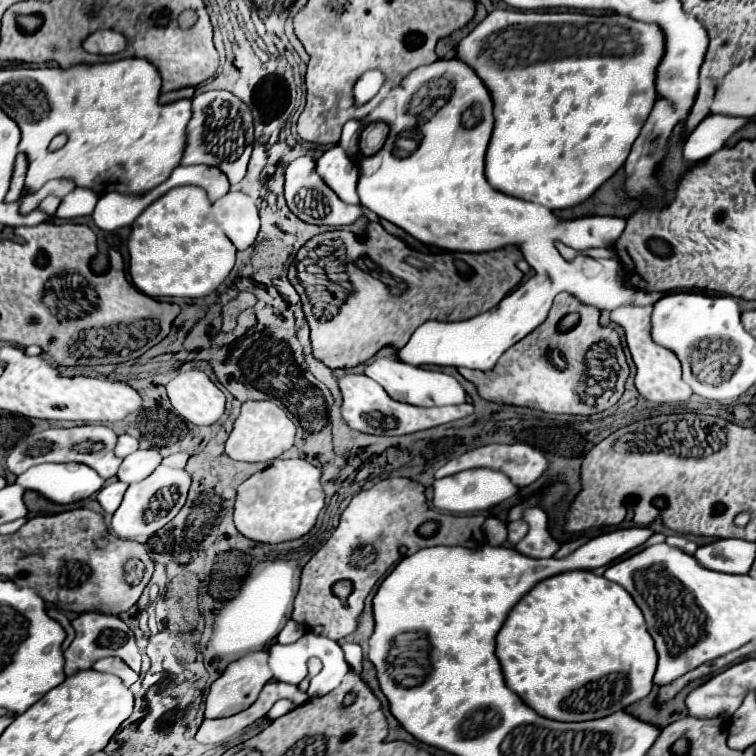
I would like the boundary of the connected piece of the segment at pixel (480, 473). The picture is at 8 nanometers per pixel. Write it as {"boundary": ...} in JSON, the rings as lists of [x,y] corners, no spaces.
{"boundary":[[[470,469],[470,471],[460,471],[456,475],[444,477],[434,481],[434,507],[442,511],[452,511],[452,513],[466,513],[466,511],[484,511],[490,509],[504,499],[512,497],[518,491],[518,487],[510,481],[500,471],[494,469]]]}

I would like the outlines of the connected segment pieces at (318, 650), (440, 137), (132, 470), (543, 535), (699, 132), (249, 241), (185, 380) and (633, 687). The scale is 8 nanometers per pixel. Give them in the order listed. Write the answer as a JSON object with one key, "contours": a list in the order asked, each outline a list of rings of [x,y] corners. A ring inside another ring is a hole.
{"contours":[[[[304,633],[294,645],[274,643],[268,649],[268,667],[272,669],[272,675],[274,675],[276,681],[300,685],[308,675],[308,659],[310,657],[318,657],[322,661],[322,671],[316,677],[310,679],[310,685],[308,685],[306,693],[310,697],[322,697],[322,695],[330,693],[332,689],[336,689],[340,685],[340,677],[350,669],[348,665],[342,665],[342,669],[340,669],[340,659],[344,659],[344,651],[336,641],[326,639],[326,637],[318,637],[314,633]]],[[[458,59],[456,69],[446,71],[446,75],[448,79],[436,79],[420,87],[414,97],[402,101],[390,97],[390,103],[386,97],[372,113],[344,125],[340,147],[352,159],[362,159],[358,179],[360,203],[378,217],[404,229],[414,239],[448,251],[494,251],[514,243],[522,249],[536,274],[488,313],[456,323],[426,321],[414,331],[398,357],[410,365],[452,365],[488,371],[508,347],[518,343],[546,319],[554,297],[562,291],[572,293],[586,305],[608,311],[624,305],[654,305],[662,293],[632,287],[630,279],[622,275],[618,261],[592,257],[574,257],[574,261],[566,261],[556,249],[556,241],[562,241],[572,249],[608,247],[622,235],[626,227],[624,219],[596,215],[560,221],[546,207],[504,195],[490,187],[484,177],[484,153],[494,125],[490,93],[472,69]],[[442,101],[448,103],[440,107]],[[372,121],[388,123],[390,135],[376,155],[360,157],[356,155],[358,137],[362,127]]],[[[138,449],[138,451],[130,453],[122,461],[116,477],[120,481],[124,481],[124,483],[142,481],[142,479],[146,479],[160,465],[160,461],[162,461],[162,457],[160,457],[160,453],[156,449],[146,449],[146,451]]],[[[530,509],[524,517],[530,525],[528,535],[516,545],[516,549],[534,559],[548,559],[560,549],[560,543],[548,533],[548,516],[542,509]]],[[[710,113],[702,119],[702,123],[692,131],[688,143],[684,145],[684,159],[686,161],[702,161],[710,157],[714,151],[722,149],[728,137],[732,137],[740,127],[744,127],[748,119],[744,117],[728,117]]],[[[238,191],[226,193],[212,205],[212,215],[238,251],[254,245],[260,229],[260,217],[254,201],[248,195]]],[[[204,371],[178,373],[166,391],[178,415],[194,425],[212,425],[224,413],[224,393]]],[[[566,571],[566,573],[558,573],[546,581],[540,581],[538,585],[534,585],[516,605],[514,609],[508,613],[502,629],[496,635],[496,657],[500,661],[502,675],[506,679],[506,685],[528,705],[532,707],[536,713],[540,713],[542,717],[554,719],[554,721],[588,721],[588,719],[600,719],[606,717],[614,711],[620,711],[624,707],[628,707],[634,701],[644,699],[650,691],[652,691],[652,677],[654,677],[654,665],[656,665],[656,649],[654,649],[654,641],[650,637],[650,633],[646,631],[646,623],[644,623],[644,615],[638,609],[638,605],[634,603],[634,599],[630,597],[628,591],[624,591],[618,583],[608,581],[606,577],[598,577],[592,571]]]]}

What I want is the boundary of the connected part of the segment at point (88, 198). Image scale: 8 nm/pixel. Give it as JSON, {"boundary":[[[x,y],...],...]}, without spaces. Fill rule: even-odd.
{"boundary":[[[76,187],[62,199],[56,215],[60,219],[74,219],[92,215],[98,199],[100,199],[100,195],[96,191],[92,191],[88,187]]]}

